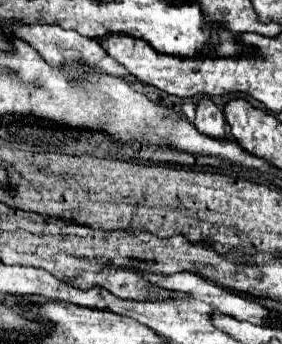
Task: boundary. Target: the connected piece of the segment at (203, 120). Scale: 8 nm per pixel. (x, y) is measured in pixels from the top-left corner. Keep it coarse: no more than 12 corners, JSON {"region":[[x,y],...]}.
{"region":[[200,100],[194,126],[216,140],[226,136],[222,110]]}

